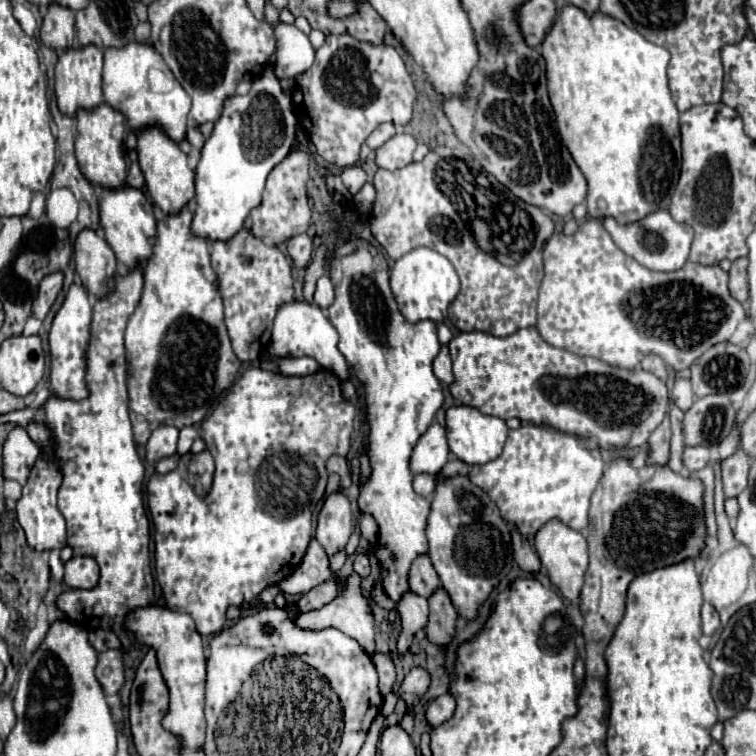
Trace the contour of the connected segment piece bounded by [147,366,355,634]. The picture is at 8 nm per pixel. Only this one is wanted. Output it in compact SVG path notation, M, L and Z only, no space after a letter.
M251 366L229 388L225 400L199 424L199 434L205 440L207 450L211 452L215 466L217 466L211 490L205 496L197 496L195 490L191 488L191 484L187 482L187 478L171 478L171 472L169 474L153 474L149 478L149 482L147 482L147 504L151 510L153 524L155 524L155 574L157 574L157 582L163 590L167 606L169 606L171 598L175 598L175 606L169 606L169 608L191 612L191 618L195 620L199 634L221 632L225 622L227 622L225 614L227 614L229 606L237 606L241 610L245 606L257 606L259 594L267 586L279 584L281 580L291 576L291 572L295 572L295 568L299 568L299 564L305 556L305 550L309 546L309 540L311 540L311 516L313 516L315 504L325 494L325 484L327 484L327 476L329 476L325 470L325 462L331 454L347 456L349 438L351 438L351 430L353 430L353 418L355 418L355 406L343 400L341 382L331 370L321 370L313 376L301 376L299 378L299 376L283 376L277 372L267 372L267 370L261 370L257 366Z

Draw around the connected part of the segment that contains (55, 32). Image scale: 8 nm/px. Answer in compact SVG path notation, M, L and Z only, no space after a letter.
M51 4L45 12L41 26L41 42L47 48L63 52L73 48L75 42L75 12L69 8L61 8L59 4Z

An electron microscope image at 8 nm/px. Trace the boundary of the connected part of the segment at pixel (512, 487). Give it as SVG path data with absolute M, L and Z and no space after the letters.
M523 424L509 430L503 454L487 464L473 466L469 480L487 490L507 518L523 536L533 536L551 518L563 520L573 530L587 528L589 500L603 476L603 458L597 446L587 444L579 436L559 432L551 426Z

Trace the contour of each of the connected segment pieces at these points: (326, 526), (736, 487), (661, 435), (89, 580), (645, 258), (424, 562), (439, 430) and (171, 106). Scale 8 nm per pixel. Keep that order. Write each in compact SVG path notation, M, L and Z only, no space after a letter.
M333 492L325 498L325 504L317 518L315 538L321 542L325 552L333 556L343 550L353 532L353 516L349 500L343 492Z
M739 448L729 458L721 460L721 476L723 476L723 490L727 498L739 496L743 488L747 488L747 472L749 472L749 458Z
M665 418L663 424L649 438L647 466L651 466L651 464L667 466L667 460L669 460L669 444L671 444L671 430L669 430L669 418Z
M73 556L65 562L63 582L69 588L93 588L99 580L99 566L91 556Z
M657 210L651 216L637 220L635 224L619 224L615 218L605 218L603 226L607 228L607 232L613 236L615 244L623 252L633 256L639 264L643 264L649 270L673 272L673 270L679 270L689 258L689 246L693 240L693 232L687 224L675 222L667 210Z
M419 556L409 572L409 586L411 592L415 592L417 596L431 596L431 592L435 592L435 588L441 588L439 576L429 560L429 556Z
M433 422L429 430L419 438L413 458L411 458L411 470L415 474L427 472L427 474L437 474L449 456L447 448L447 432L439 422Z
M131 42L119 50L105 50L105 66L103 66L103 98L105 102L121 112L133 132L141 132L147 124L159 124L159 128L167 128L167 136L177 144L185 140L187 132L187 112L191 108L191 98L183 90L183 86L175 80L159 52L151 44Z

